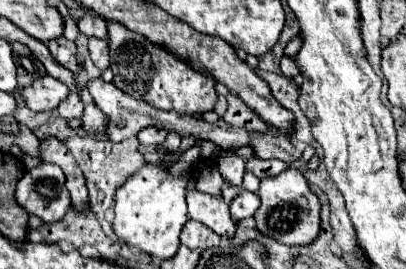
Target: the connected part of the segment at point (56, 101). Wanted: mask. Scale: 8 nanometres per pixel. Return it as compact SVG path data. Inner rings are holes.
M42 77L20 93L32 111L54 111L70 95L68 87L54 77Z

